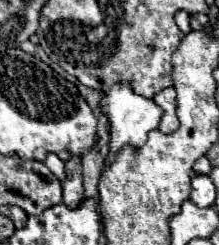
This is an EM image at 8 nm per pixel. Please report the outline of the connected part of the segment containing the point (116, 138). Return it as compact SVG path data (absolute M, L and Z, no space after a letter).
M128 82L114 84L108 90L108 94L104 96L102 104L104 104L104 110L110 114L110 124L112 124L112 130L110 130L110 134L112 134L112 138L110 138L110 154L106 158L106 166L114 160L116 152L122 146L126 146L126 144L142 146L146 142L146 138L148 138L148 132L158 128L158 122L160 122L160 118L164 114L164 110L152 98L136 94Z

